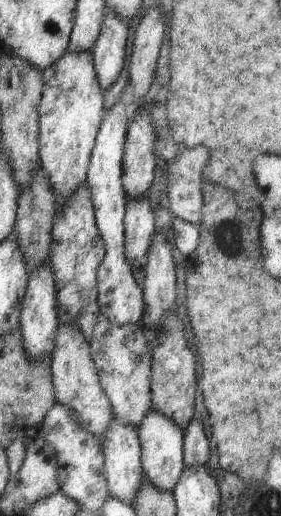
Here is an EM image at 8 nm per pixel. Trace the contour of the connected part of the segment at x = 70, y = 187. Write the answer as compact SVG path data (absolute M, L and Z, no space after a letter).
M67 51L56 60L42 75L42 94L38 104L38 164L50 185L54 196L54 206L62 207L84 184L86 179L86 166L89 160L91 149L94 145L94 138L97 134L100 122L105 112L103 110L102 92L98 82L95 80L95 73L92 65L91 55L87 51L74 53Z

